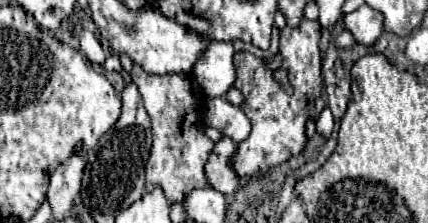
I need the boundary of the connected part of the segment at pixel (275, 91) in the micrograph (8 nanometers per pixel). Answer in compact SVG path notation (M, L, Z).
M303 19L297 27L287 25L285 29L281 29L281 43L279 43L281 69L285 69L289 75L293 95L289 95L281 87L281 83L277 83L277 79L273 77L273 69L269 69L261 57L255 57L253 53L245 53L245 51L235 53L233 59L237 71L235 87L245 97L245 103L241 107L253 125L251 135L239 143L237 155L233 159L233 167L243 179L251 179L259 173L267 173L273 165L279 165L287 161L291 155L303 151L307 143L305 123L311 119L315 99L323 91L319 35L321 35L321 25L309 19Z

